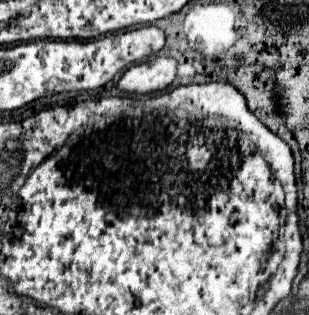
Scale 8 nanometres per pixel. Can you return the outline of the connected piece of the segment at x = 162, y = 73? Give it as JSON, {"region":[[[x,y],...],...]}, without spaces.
{"region":[[[158,56],[154,60],[132,66],[122,74],[116,88],[128,94],[146,94],[154,90],[164,90],[176,78],[176,60]]]}

